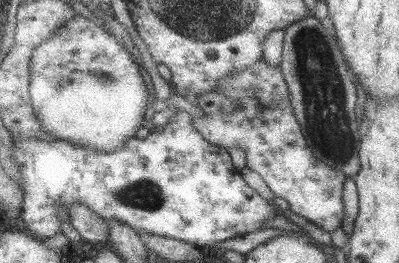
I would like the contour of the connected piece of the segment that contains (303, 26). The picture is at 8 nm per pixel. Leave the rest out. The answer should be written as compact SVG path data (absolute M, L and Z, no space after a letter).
M309 16L291 24L285 31L280 68L289 82L291 100L309 147L319 159L345 172L347 177L357 177L363 170L362 124L357 115L359 91L353 79L355 73L351 73L351 67L348 68L347 56L339 43L337 30L324 20Z

